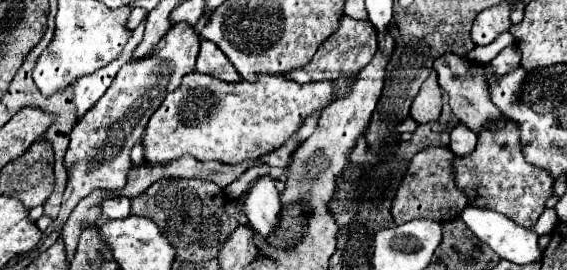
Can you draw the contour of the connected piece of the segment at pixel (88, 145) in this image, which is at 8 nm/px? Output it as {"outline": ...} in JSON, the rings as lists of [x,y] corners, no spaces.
{"outline":[[[177,23],[153,49],[153,53],[139,61],[129,61],[115,77],[113,85],[107,89],[107,95],[77,121],[71,133],[71,143],[65,155],[65,167],[69,173],[69,183],[63,195],[60,213],[47,228],[52,233],[59,223],[65,223],[75,205],[87,197],[93,189],[123,189],[127,171],[131,167],[129,153],[131,147],[145,133],[149,117],[157,111],[169,91],[175,91],[181,85],[183,75],[195,71],[195,59],[199,55],[199,35],[195,29],[189,29],[189,23]]]}

